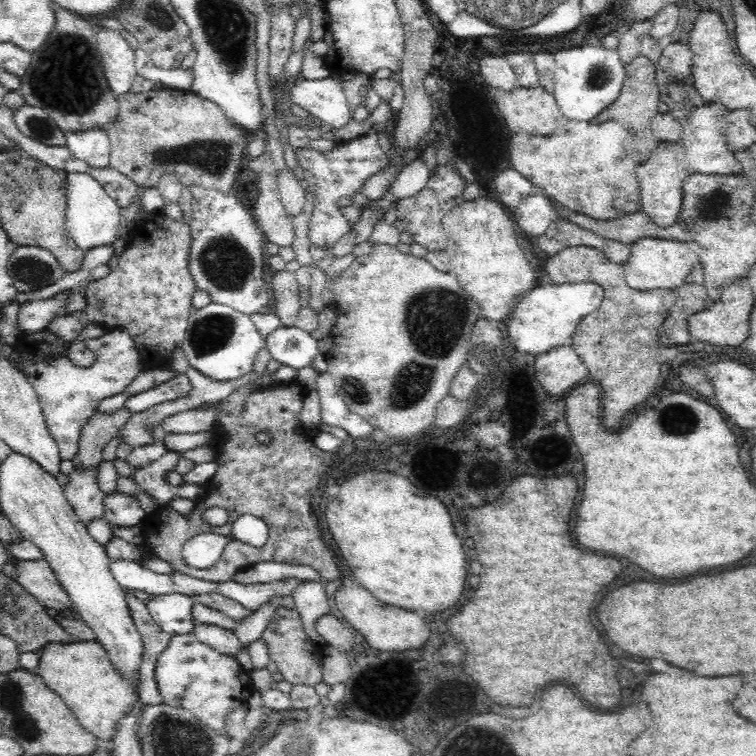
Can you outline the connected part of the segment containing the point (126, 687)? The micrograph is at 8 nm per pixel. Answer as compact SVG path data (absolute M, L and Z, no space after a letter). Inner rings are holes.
M90 641L90 642L76 642L65 644L47 644L45 647L42 647L40 650L40 658L39 658L39 667L37 673L42 677L42 680L48 685L48 688L52 688L54 692L56 692L60 697L62 697L62 701L68 706L68 709L74 714L78 723L87 731L90 732L96 739L101 739L104 741L110 741L114 738L114 734L118 732L118 724L120 724L120 720L122 718L126 718L126 715L130 715L130 712L136 708L136 704L140 703L140 690L139 686L141 684L141 680L139 680L139 672L138 678L133 680L133 678L129 678L129 676L122 676L121 672L118 672L115 668L112 661L109 659L108 652L106 649L100 644L100 642Z

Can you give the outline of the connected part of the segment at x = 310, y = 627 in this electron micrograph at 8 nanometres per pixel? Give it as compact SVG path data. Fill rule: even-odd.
M301 581L292 592L295 607L303 620L305 633L318 644L325 644L325 640L316 630L316 621L324 615L328 615L329 606L326 596L327 586L325 582Z

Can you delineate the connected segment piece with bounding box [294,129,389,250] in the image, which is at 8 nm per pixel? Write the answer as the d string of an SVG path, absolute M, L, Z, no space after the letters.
M374 129L361 137L353 138L351 142L333 146L326 152L316 151L310 146L294 148L294 152L301 173L310 173L316 178L316 194L312 200L313 214L309 218L308 239L318 248L330 250L351 229L342 215L340 209L344 206L339 205L339 199L345 197L352 200L355 194L362 193L366 180L382 171L389 158L380 150L378 135Z

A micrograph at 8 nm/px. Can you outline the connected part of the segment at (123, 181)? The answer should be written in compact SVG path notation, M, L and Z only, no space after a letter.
M110 166L103 169L89 167L87 173L100 183L106 194L116 201L120 210L128 208L132 204L137 193L137 186L128 177Z

